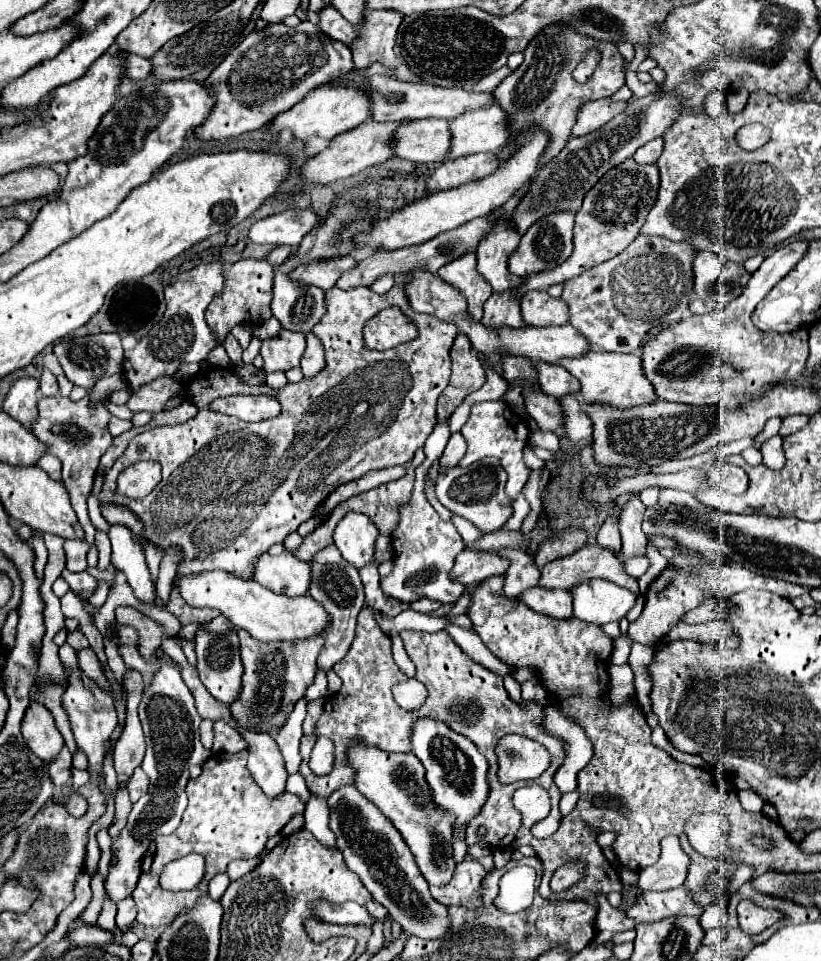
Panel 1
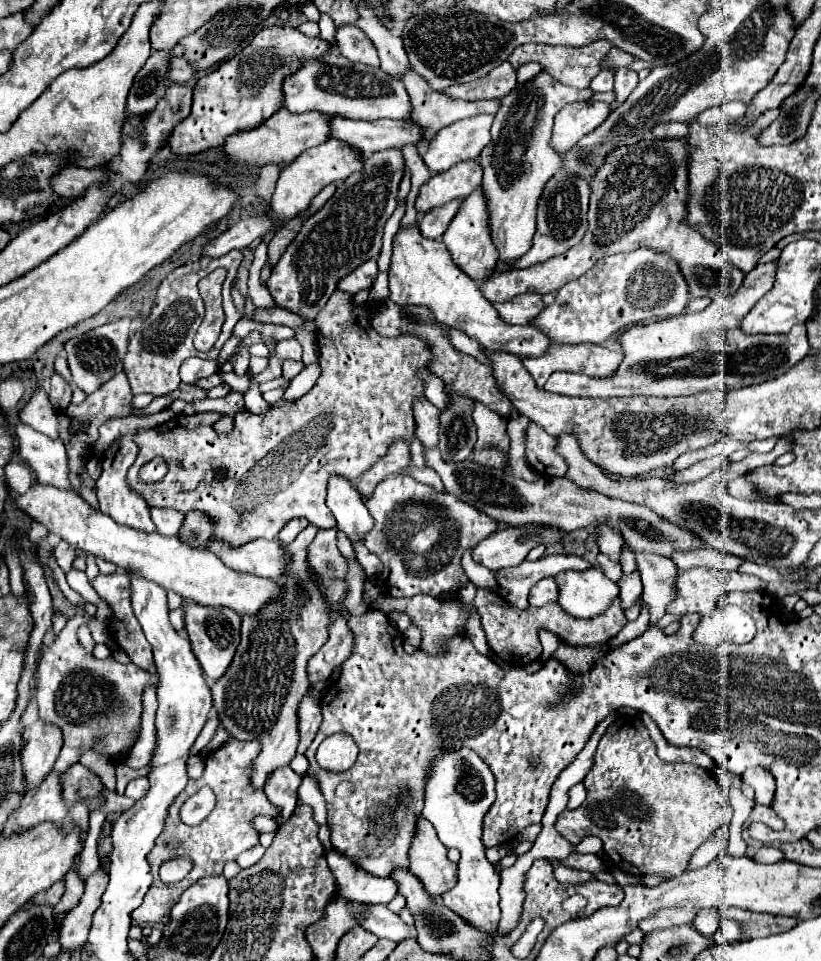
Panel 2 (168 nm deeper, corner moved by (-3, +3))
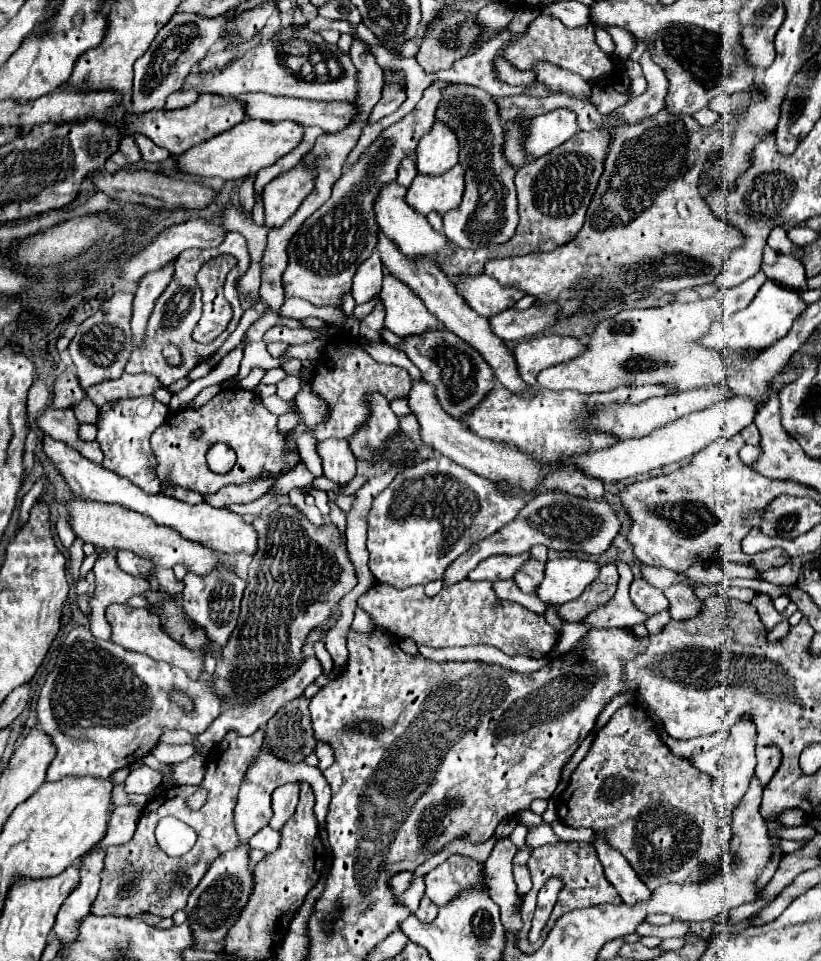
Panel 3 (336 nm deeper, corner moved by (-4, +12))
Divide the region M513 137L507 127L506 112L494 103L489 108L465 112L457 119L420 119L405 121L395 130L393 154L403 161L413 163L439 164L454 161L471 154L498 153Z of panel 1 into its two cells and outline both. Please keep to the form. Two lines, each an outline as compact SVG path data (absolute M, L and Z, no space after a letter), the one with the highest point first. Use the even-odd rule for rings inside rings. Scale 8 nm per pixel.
M494 103L489 108L465 112L449 120L450 148L442 162L454 161L471 154L498 153L513 137L507 127L506 112Z
M449 120L405 121L395 130L393 154L403 161L439 164L447 156L450 140Z

